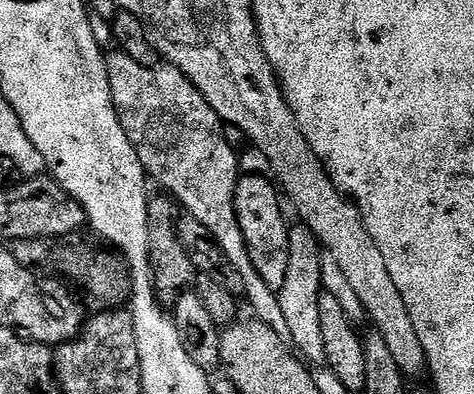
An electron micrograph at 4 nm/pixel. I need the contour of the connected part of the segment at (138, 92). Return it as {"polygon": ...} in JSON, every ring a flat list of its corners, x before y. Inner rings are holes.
{"polygon":[[118,49,115,50,115,55,112,54,106,60,106,68,110,71,110,88,112,89,112,101,114,102,114,108,116,113,120,117,120,125,124,129,124,133,128,133,128,141,132,141,132,149,136,149,136,153,140,157,142,162,142,168,146,170,147,176,151,180,154,179,159,183,161,190,163,192,169,193,177,202,180,204,181,210,187,215,196,217,196,221,203,223,206,228,212,233,212,237,216,237,216,241,220,245,220,249,224,249,224,253,229,257,230,264,237,269,240,273,240,277,244,281,246,290,244,292,244,299,247,299,250,302,250,307,255,311,257,322,266,323,273,331,282,333,286,331,286,321,284,319,284,313,280,309,280,301,278,300,278,292,272,290,272,288,264,281,264,277,260,277,260,273,254,267,253,261,250,259,250,250,248,245,244,241,244,233,240,229,240,221,238,220,238,214,236,213,236,189,238,188,238,181,240,178,239,170,239,152,234,152,234,147,232,144,226,140,226,135,222,130,224,130,224,124,222,118,216,113,216,109,212,109,212,105,208,103,204,97,204,93,192,83,190,78,183,73,179,67,172,67,169,65,151,65,145,67,140,65,136,61,132,61,132,57,128,57,125,51]]}

